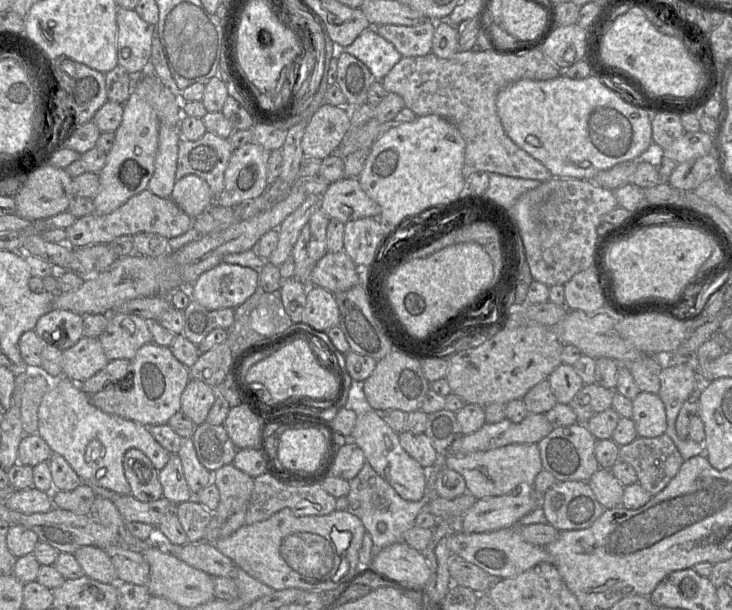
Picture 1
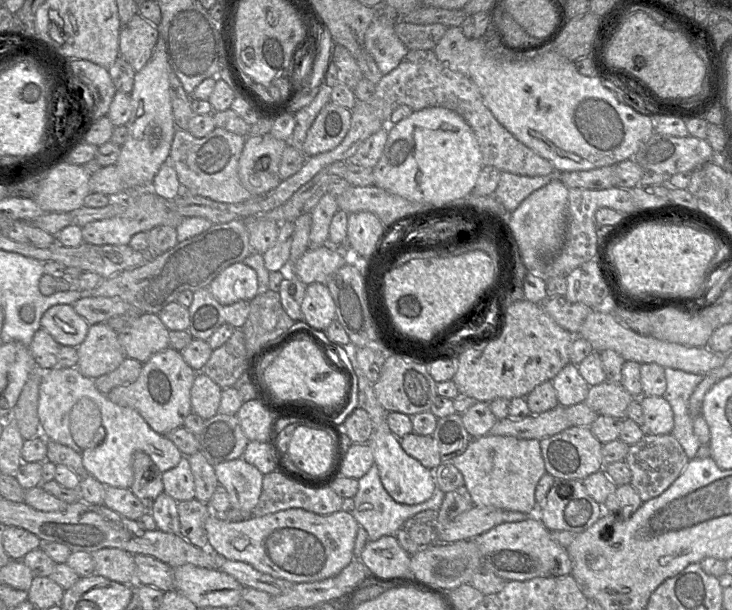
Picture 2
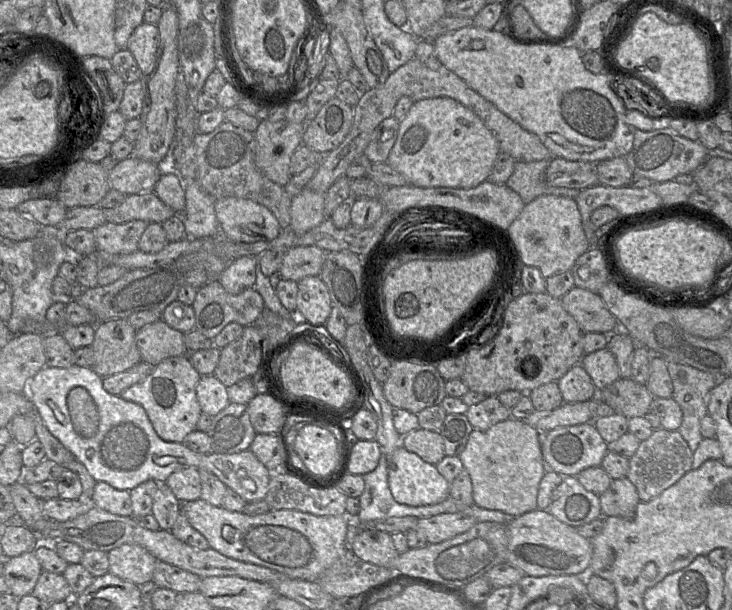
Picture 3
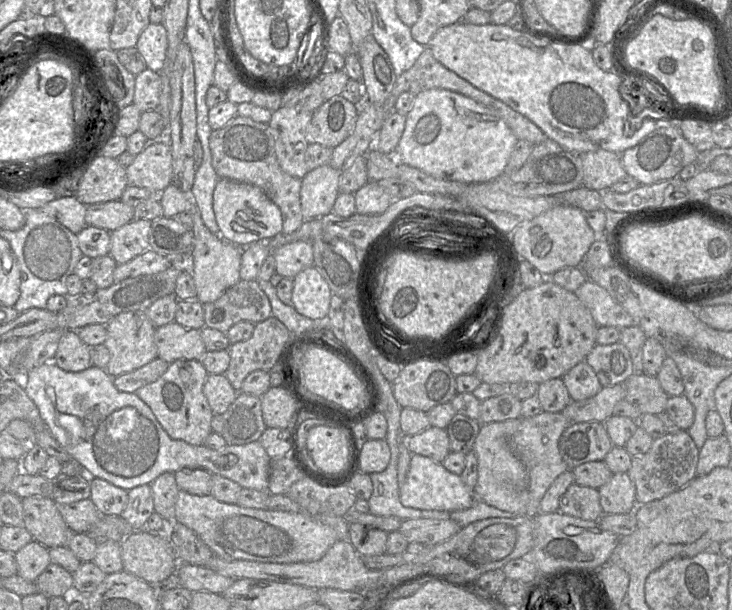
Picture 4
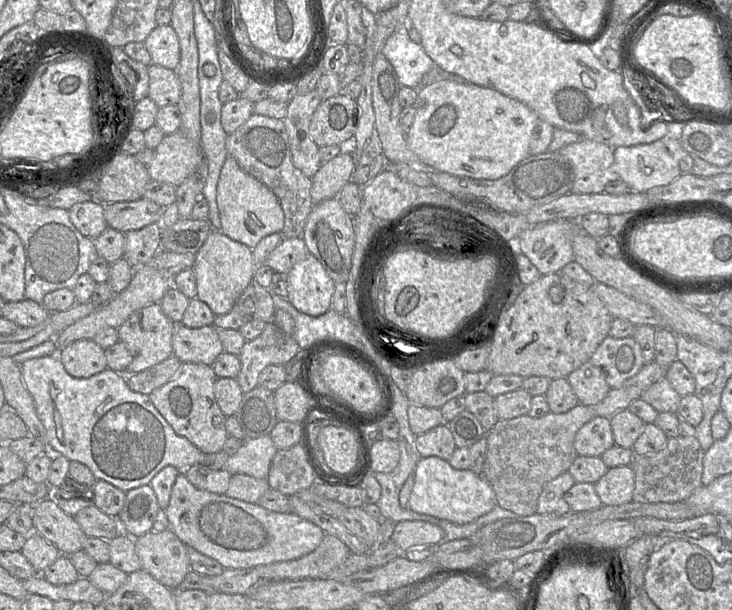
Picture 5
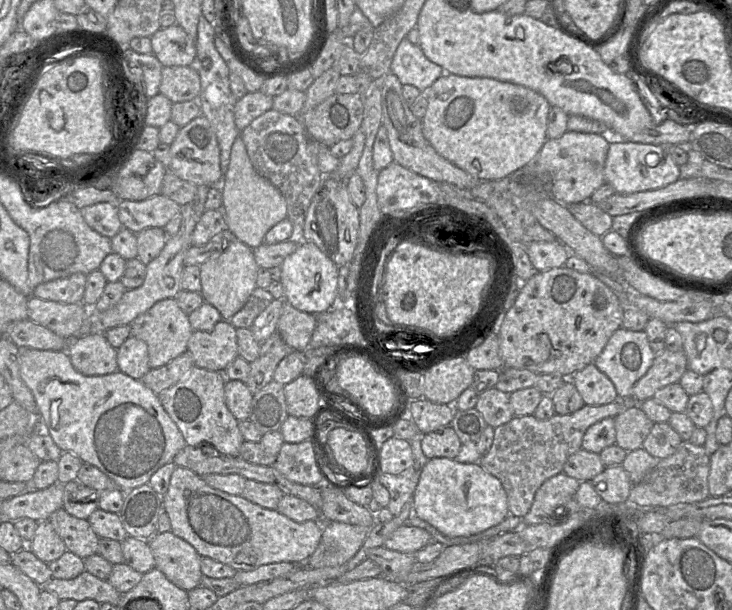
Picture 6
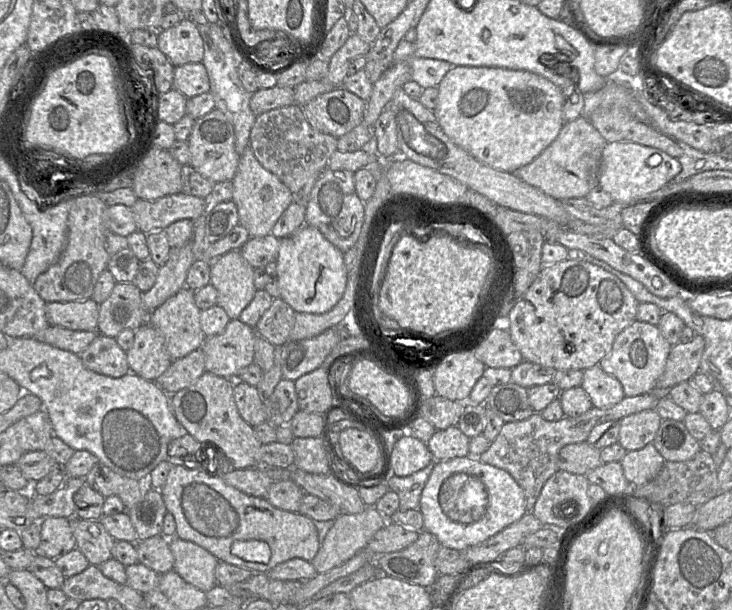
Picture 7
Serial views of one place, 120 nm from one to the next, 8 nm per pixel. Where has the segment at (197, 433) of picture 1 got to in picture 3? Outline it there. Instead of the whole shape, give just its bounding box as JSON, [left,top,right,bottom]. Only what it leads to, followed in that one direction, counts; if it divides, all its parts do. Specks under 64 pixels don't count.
[207,402,257,454]

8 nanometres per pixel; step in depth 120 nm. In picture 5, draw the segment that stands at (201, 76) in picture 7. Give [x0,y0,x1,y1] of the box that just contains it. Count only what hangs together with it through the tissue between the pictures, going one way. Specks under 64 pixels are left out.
[148,64,181,107]

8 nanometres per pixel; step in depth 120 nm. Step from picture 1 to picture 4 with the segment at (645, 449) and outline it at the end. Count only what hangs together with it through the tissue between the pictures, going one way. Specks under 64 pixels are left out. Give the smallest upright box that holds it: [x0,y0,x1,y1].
[627,430,699,505]

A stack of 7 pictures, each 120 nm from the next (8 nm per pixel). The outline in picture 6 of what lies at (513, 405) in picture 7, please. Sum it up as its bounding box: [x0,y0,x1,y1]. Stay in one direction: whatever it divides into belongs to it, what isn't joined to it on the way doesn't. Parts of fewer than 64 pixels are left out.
[475,388,515,428]

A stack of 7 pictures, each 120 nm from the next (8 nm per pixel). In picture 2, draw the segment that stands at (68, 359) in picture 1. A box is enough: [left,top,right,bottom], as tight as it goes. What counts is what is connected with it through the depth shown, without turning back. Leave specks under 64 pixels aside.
[77,323,126,379]

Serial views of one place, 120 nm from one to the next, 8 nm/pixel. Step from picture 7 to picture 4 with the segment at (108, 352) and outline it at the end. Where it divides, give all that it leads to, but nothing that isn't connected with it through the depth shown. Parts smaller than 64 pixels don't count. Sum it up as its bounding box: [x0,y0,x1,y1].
[52,330,92,372]

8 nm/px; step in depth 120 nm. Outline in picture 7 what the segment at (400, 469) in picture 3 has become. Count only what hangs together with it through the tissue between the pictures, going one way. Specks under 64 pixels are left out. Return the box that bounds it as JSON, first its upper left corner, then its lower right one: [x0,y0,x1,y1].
[419,455,527,550]

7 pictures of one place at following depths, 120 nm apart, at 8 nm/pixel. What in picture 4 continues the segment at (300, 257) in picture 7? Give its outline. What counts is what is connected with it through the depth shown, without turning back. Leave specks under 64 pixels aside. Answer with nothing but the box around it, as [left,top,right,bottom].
[292,266,332,319]

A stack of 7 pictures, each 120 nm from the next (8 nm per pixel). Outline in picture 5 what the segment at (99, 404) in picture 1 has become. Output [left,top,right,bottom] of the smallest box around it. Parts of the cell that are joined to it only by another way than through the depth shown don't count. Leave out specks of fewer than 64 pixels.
[149,362,229,454]

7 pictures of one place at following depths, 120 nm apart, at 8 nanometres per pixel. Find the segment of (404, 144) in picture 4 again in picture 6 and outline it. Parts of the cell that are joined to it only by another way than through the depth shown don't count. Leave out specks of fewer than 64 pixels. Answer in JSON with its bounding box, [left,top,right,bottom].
[422,74,552,180]

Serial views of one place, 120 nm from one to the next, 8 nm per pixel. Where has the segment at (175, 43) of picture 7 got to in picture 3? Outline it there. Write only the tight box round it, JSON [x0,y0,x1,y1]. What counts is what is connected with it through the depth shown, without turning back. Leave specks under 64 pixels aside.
[126,22,159,75]

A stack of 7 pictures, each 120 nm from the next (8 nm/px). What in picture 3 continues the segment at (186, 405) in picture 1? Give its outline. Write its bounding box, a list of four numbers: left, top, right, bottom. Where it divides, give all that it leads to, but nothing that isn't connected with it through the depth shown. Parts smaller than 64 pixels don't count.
[196,376,229,415]

